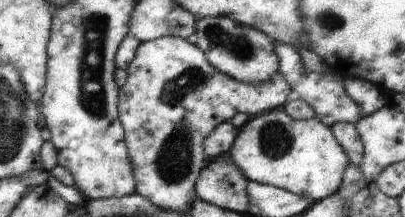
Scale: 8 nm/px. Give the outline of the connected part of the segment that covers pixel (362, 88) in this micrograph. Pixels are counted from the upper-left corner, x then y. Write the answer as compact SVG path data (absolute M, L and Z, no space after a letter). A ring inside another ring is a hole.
M344 78L343 82L346 93L360 106L363 116L374 114L376 110L380 110L380 108L387 105L385 98L377 90L377 86L373 80Z

